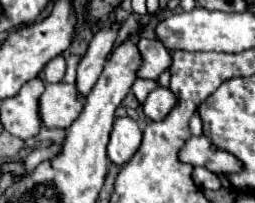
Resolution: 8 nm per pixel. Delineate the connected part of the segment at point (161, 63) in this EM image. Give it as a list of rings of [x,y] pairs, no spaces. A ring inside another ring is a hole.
[[[141,38],[139,40],[139,52],[143,56],[143,64],[137,70],[139,78],[157,80],[161,72],[171,68],[171,54],[169,54],[169,50],[159,40]]]

